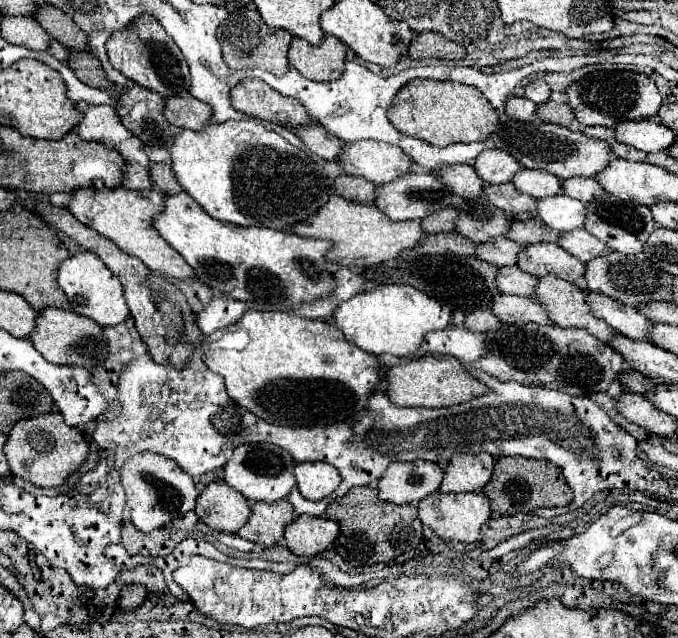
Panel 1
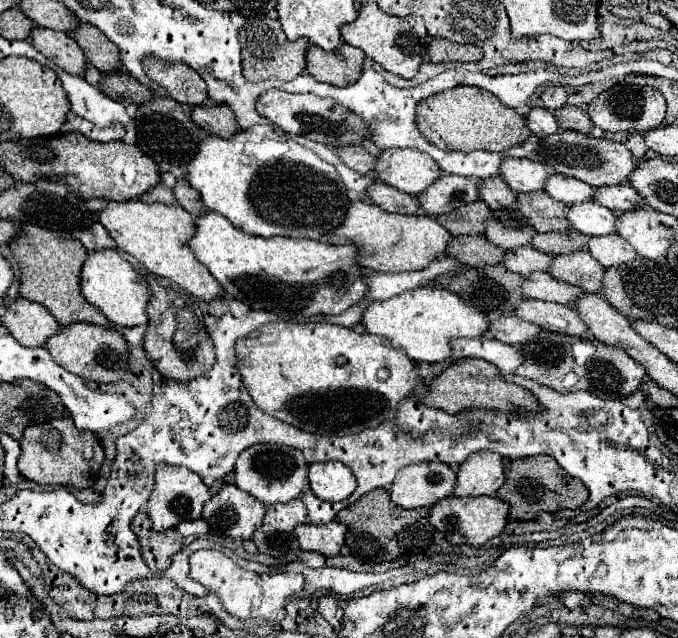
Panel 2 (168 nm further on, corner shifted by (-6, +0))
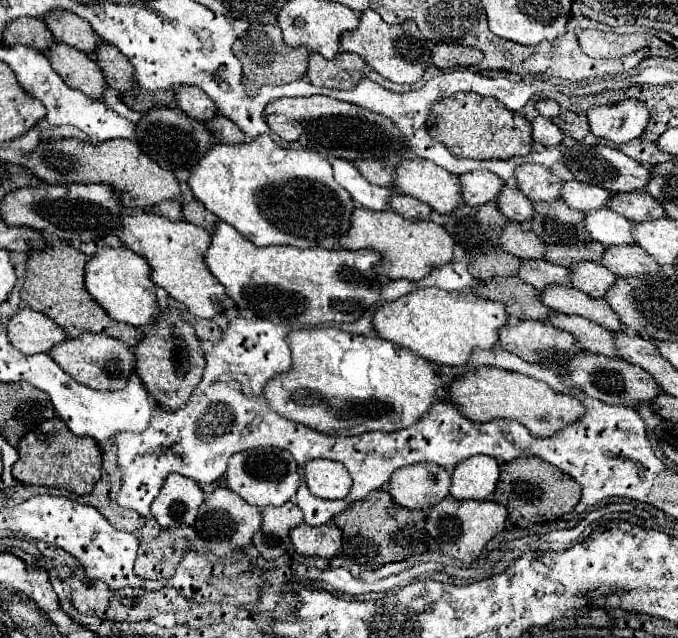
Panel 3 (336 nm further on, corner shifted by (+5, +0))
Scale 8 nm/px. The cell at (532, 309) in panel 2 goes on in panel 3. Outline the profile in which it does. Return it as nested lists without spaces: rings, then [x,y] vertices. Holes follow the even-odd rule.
[[[553,312],[547,322],[553,324],[557,330],[571,332],[577,338],[579,346],[587,352],[603,354],[603,356],[617,356],[611,332],[607,332],[607,328],[603,328],[591,320],[585,320],[581,316],[569,316],[569,314]]]

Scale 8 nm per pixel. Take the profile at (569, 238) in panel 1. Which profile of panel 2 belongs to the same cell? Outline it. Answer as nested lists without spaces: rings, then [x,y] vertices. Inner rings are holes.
[[[594,236],[588,242],[588,252],[606,268],[620,266],[638,258],[632,244],[620,236]]]

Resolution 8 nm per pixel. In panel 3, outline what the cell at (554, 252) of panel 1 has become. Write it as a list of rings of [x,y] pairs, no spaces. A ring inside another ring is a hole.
[[[577,262],[573,268],[569,268],[571,286],[593,298],[603,298],[615,278],[617,276],[599,262]]]

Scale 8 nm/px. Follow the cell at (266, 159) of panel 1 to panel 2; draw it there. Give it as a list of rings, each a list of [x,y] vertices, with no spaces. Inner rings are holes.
[[[268,124],[242,130],[234,134],[234,138],[230,140],[218,136],[204,138],[200,142],[196,158],[188,164],[188,182],[192,188],[200,192],[204,206],[208,210],[220,212],[242,232],[256,234],[262,238],[288,236],[288,238],[324,240],[340,226],[340,222],[346,216],[346,208],[350,204],[344,182],[340,180],[332,164],[320,160],[310,148],[290,138],[282,138]]]

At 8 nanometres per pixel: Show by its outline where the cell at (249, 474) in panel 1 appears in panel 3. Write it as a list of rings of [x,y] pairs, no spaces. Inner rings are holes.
[[[253,448],[239,454],[233,454],[229,458],[227,466],[227,486],[239,494],[247,504],[253,506],[281,506],[295,496],[301,478],[299,478],[299,466],[289,450],[279,448]]]

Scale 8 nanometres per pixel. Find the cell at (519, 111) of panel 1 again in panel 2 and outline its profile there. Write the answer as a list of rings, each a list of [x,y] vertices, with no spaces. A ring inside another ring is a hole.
[[[532,108],[530,114],[528,114],[528,128],[538,136],[538,138],[544,138],[544,136],[552,136],[560,130],[558,122],[554,120],[552,112],[548,112],[546,108]]]

